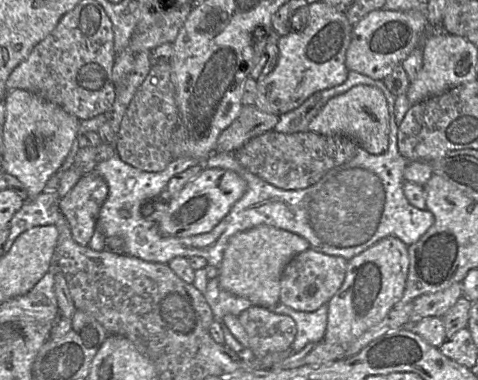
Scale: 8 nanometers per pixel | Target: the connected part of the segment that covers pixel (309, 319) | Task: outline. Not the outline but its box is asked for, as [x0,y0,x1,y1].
[283,303,327,353]

